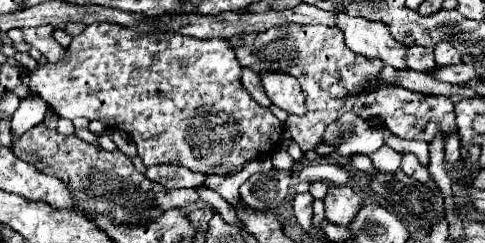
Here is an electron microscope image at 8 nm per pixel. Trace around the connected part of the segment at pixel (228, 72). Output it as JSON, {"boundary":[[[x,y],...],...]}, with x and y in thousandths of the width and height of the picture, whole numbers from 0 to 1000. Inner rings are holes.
{"boundary":[[[192,95],[192,103],[179,103],[171,136],[151,152],[151,169],[138,193],[134,226],[118,259],[76,267],[64,292],[60,325],[64,325],[60,366],[68,383],[76,383],[85,407],[93,407],[118,473],[126,473],[134,490],[155,490],[155,481],[175,481],[184,498],[200,490],[212,514],[221,514],[225,531],[258,539],[274,572],[274,588],[282,597],[282,630],[287,630],[287,646],[295,654],[295,671],[303,687],[328,679],[328,671],[353,671],[353,679],[386,687],[386,695],[394,695],[402,712],[419,712],[419,720],[472,720],[472,712],[493,704],[505,671],[513,671],[530,646],[563,630],[575,605],[579,564],[588,547],[584,506],[555,449],[534,440],[526,424],[526,407],[501,366],[501,350],[497,350],[497,267],[485,235],[480,193],[464,160],[419,160],[419,169],[410,169],[410,160],[386,160],[386,152],[361,144],[361,136],[311,136],[307,144],[307,136],[295,136],[295,128],[262,119],[262,111],[241,103],[241,95]]]}

